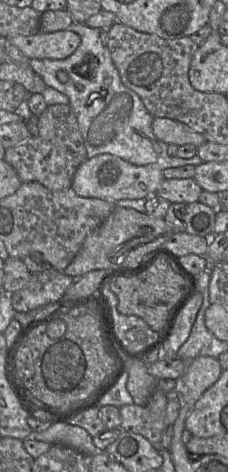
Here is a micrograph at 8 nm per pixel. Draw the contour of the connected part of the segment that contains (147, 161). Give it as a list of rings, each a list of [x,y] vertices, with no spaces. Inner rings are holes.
[[[73,23],[69,30],[77,33],[81,42],[78,48],[65,59],[30,59],[30,67],[45,82],[48,87],[66,95],[69,99],[69,105],[72,108],[78,122],[78,126],[83,137],[84,146],[87,152],[87,158],[92,158],[99,154],[112,154],[123,160],[126,160],[137,166],[154,165],[162,171],[167,168],[181,167],[182,164],[188,164],[187,159],[171,157],[168,155],[168,144],[157,139],[152,130],[154,117],[148,112],[141,98],[131,89],[127,88],[121,81],[119,72],[115,67],[108,47],[105,46],[100,38],[101,29],[91,28],[85,23]],[[58,71],[65,71],[69,80],[61,83],[57,78]]]

